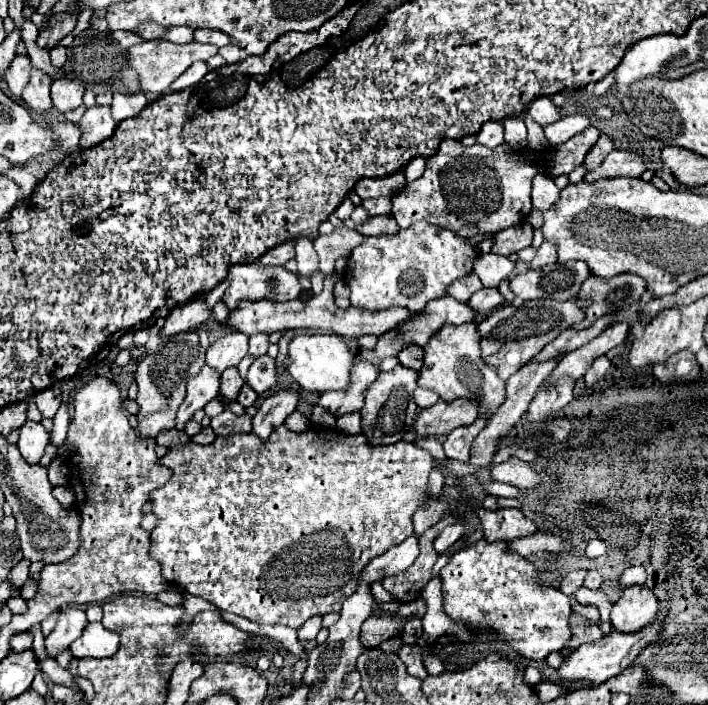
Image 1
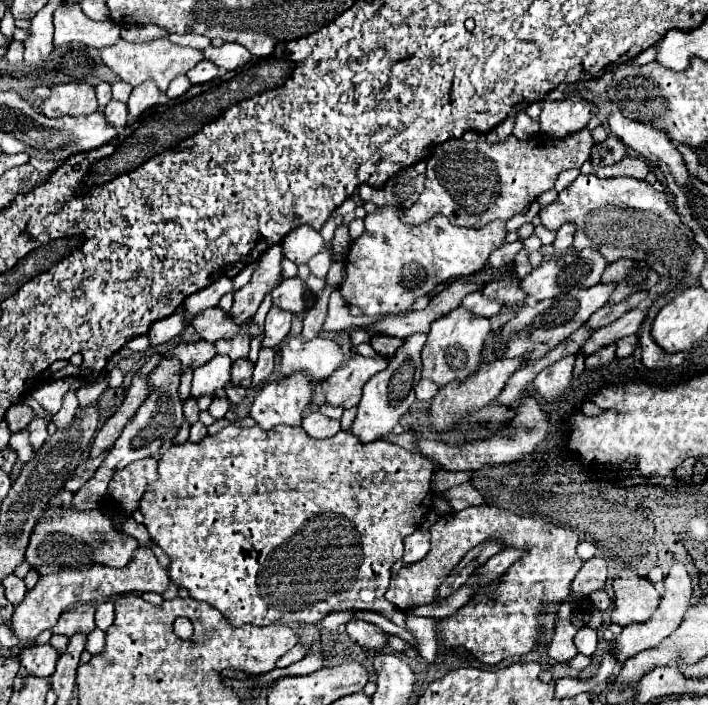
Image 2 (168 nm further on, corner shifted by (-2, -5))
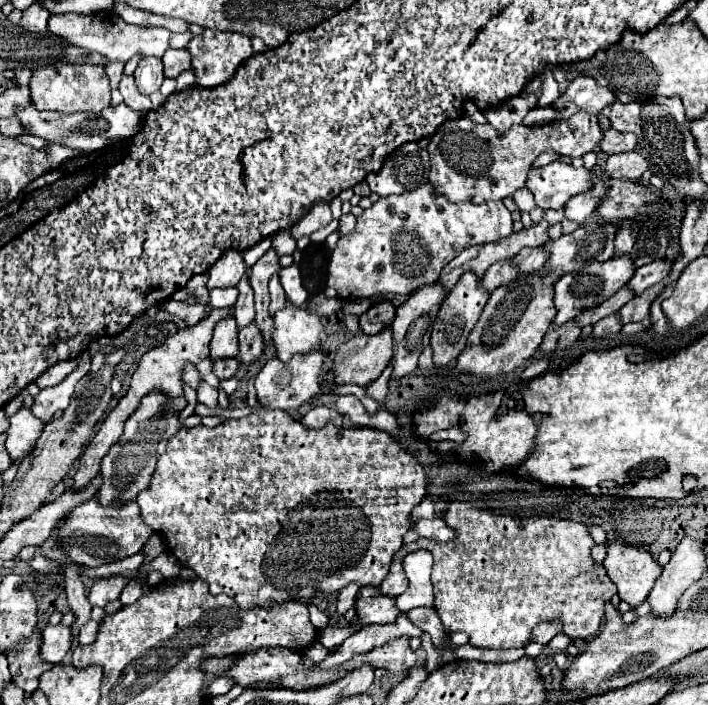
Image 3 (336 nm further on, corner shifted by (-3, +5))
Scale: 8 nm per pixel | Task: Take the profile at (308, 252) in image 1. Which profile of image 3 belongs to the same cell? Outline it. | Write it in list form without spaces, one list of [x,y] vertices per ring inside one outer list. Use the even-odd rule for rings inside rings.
[[[315,201],[309,209],[309,213],[305,217],[299,219],[297,225],[291,227],[291,233],[295,239],[301,239],[305,235],[311,235],[313,231],[317,231],[319,227],[325,227],[331,221],[331,209],[327,201]]]

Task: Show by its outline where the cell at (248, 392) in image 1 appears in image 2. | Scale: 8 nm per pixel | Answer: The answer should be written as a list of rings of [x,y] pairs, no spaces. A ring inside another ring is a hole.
[[[226,385],[226,393],[228,393],[230,403],[232,403],[232,405],[238,405],[238,403],[242,403],[242,401],[246,399],[248,389],[244,389],[244,387],[234,387],[234,385]]]

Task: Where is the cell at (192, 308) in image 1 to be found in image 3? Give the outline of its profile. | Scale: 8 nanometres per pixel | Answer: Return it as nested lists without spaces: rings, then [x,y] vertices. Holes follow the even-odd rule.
[[[229,249],[219,257],[219,261],[209,269],[209,281],[207,287],[235,287],[243,277],[247,275],[247,265],[243,261],[243,255],[235,249]]]

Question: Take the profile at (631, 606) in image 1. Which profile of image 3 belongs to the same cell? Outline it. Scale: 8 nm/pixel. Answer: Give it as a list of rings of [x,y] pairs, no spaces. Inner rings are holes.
[[[623,541],[609,543],[603,567],[617,585],[619,597],[631,607],[637,607],[647,599],[663,569],[647,549],[625,545]]]

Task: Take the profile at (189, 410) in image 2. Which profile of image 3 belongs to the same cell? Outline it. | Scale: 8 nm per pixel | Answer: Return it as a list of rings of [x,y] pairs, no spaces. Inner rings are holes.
[[[193,363],[185,365],[185,371],[183,371],[183,381],[185,381],[187,385],[191,385],[193,389],[197,389],[197,385],[201,383],[201,379],[199,379],[199,373],[197,373],[197,367],[195,367]]]

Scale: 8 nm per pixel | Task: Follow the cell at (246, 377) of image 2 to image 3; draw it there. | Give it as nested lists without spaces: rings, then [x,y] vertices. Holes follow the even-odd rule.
[[[255,321],[239,331],[239,359],[243,363],[253,363],[255,359],[259,359],[263,353],[263,347],[265,347],[263,335],[255,325]]]

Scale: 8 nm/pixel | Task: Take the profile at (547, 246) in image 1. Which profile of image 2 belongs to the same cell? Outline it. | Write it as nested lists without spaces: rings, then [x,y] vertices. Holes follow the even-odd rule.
[[[566,223],[566,225],[562,225],[562,229],[558,229],[556,239],[554,239],[554,243],[552,243],[556,255],[560,255],[560,253],[564,253],[566,249],[570,249],[572,241],[574,241],[574,225],[572,225],[572,223]]]

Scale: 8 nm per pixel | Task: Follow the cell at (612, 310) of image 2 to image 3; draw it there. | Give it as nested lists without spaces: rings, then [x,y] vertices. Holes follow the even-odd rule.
[[[663,259],[663,261],[651,261],[651,263],[639,267],[639,269],[635,271],[633,279],[631,279],[627,285],[629,285],[637,295],[641,295],[647,287],[651,287],[651,285],[663,281],[663,279],[669,275],[671,265],[673,265],[673,263],[671,263],[669,259]]]

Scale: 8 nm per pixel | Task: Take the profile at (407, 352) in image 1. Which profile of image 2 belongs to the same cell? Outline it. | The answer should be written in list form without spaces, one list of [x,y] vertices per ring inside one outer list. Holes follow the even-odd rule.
[[[372,337],[370,343],[376,349],[376,353],[384,355],[386,359],[390,359],[392,355],[396,355],[396,349],[400,349],[404,345],[404,341],[398,339],[398,337],[378,337],[378,339]]]

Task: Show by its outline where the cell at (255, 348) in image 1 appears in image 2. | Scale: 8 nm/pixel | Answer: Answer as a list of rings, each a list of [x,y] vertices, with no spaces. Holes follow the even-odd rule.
[[[272,307],[266,315],[266,333],[262,339],[262,347],[276,347],[276,343],[280,343],[292,325],[292,313],[290,311],[282,311],[278,307]]]

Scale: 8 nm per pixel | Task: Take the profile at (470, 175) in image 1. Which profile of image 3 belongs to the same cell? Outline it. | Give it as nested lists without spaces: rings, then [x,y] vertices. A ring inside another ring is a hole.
[[[585,111],[541,127],[513,125],[503,133],[489,123],[473,123],[467,115],[461,119],[447,119],[439,125],[427,147],[431,155],[429,181],[437,187],[437,193],[445,195],[449,201],[501,201],[525,187],[527,171],[539,153],[553,149],[561,155],[583,157],[597,147],[601,137],[597,115]]]

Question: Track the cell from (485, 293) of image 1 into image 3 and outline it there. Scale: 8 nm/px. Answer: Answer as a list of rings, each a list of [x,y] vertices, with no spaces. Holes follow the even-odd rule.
[[[525,247],[515,257],[521,273],[535,273],[547,261],[547,251],[543,247]]]

